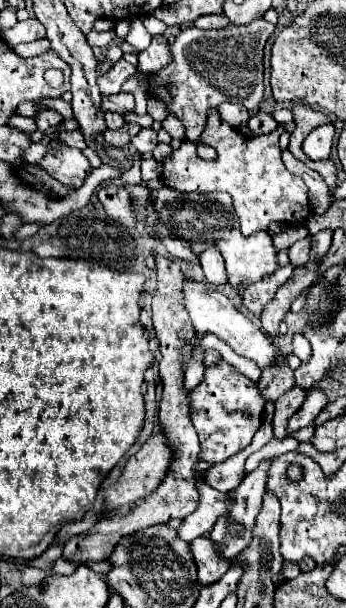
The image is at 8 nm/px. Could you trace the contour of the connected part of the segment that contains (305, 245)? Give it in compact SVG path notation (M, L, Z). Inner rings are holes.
M307 235L307 237L303 237L301 241L297 241L297 243L291 247L289 259L293 261L295 267L305 265L305 263L309 261L309 257L311 257L311 239L313 239L313 235Z

